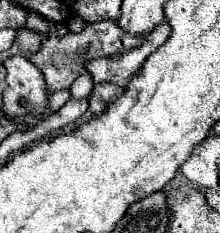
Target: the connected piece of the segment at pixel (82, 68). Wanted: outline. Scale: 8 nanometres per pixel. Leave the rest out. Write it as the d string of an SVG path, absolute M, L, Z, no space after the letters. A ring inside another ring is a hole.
M102 20L102 22L94 22L94 24L86 24L86 28L78 34L68 32L66 36L42 36L42 44L38 52L26 54L26 58L40 68L40 72L44 74L46 80L46 88L48 88L48 96L60 90L68 90L72 86L72 82L86 72L86 66L90 60L96 58L106 58L106 56L114 56L114 54L122 54L128 50L134 50L142 44L144 38L128 38L128 34L124 34L124 30L120 30L116 26L116 22L112 20Z

